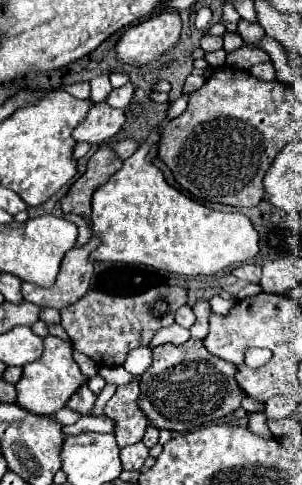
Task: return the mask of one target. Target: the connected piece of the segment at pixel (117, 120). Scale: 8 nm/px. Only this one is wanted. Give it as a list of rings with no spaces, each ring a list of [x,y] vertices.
[[[105,102],[95,104],[85,118],[73,132],[73,138],[77,142],[89,142],[89,144],[101,144],[117,134],[117,130],[125,124],[125,112],[117,110]]]

